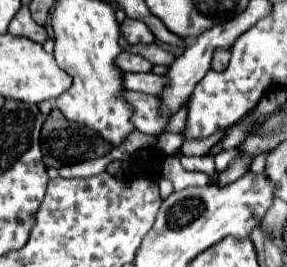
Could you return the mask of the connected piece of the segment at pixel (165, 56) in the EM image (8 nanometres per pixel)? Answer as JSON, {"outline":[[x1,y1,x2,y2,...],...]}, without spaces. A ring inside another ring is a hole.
{"outline":[[137,44,137,46,131,46,127,52,139,54,147,58,151,64,159,64,159,66,169,66,175,60,175,56,171,52,165,52,159,44]]}

